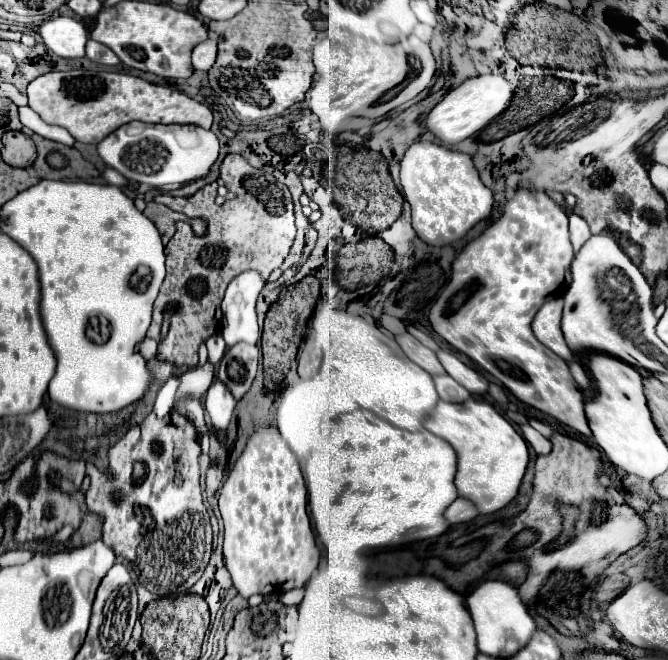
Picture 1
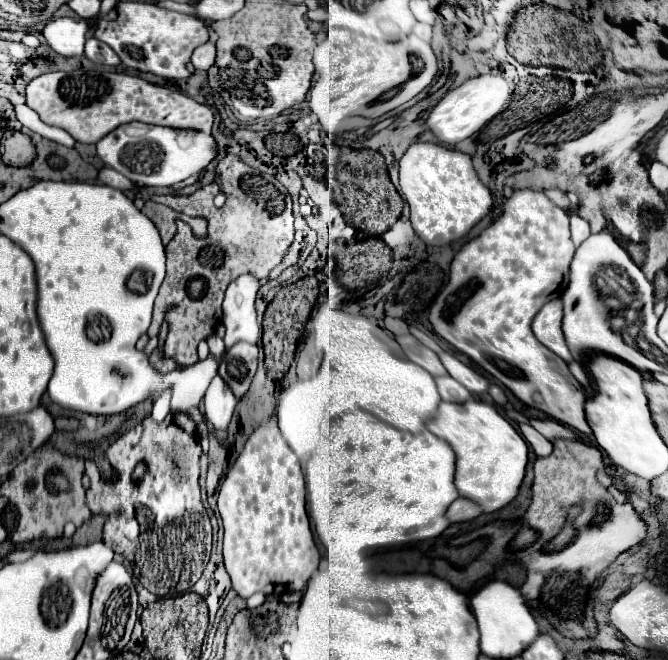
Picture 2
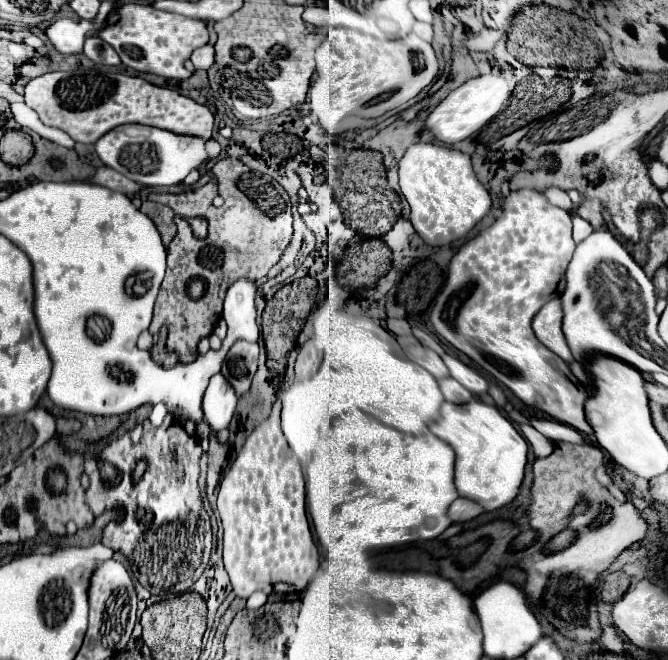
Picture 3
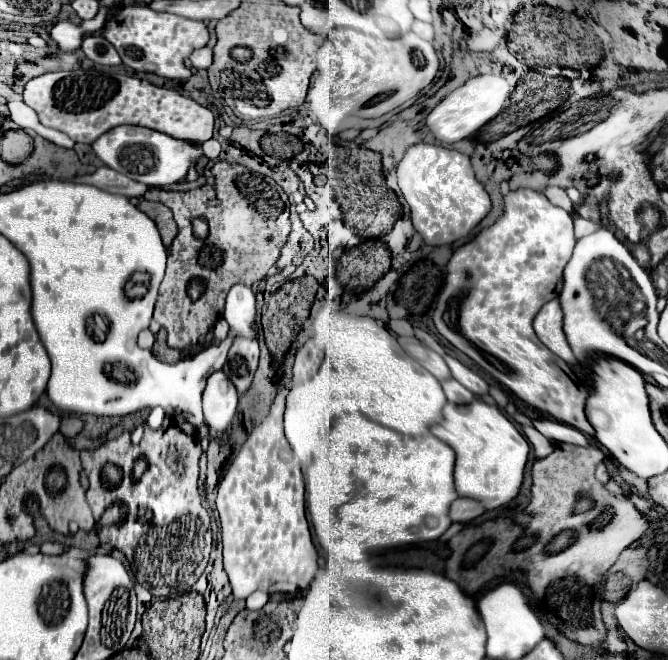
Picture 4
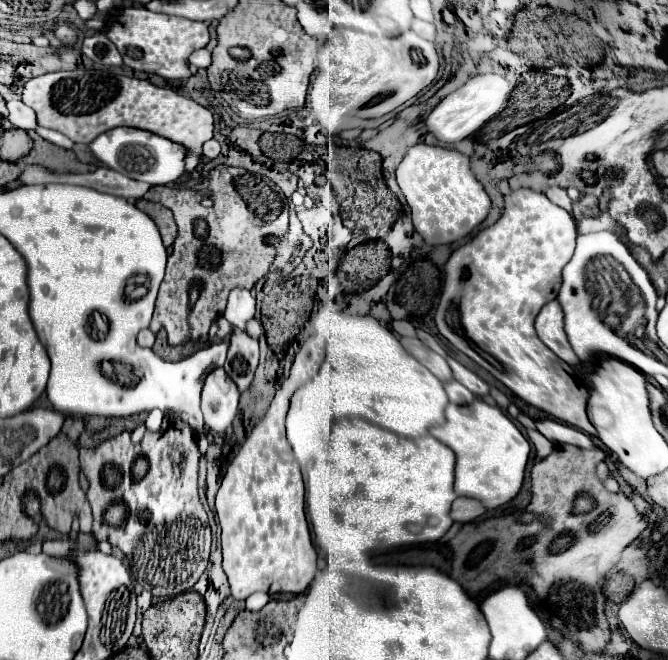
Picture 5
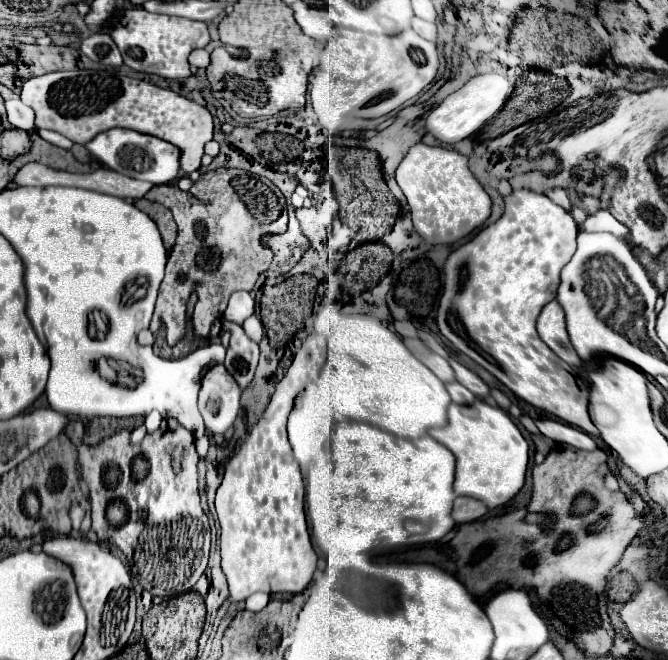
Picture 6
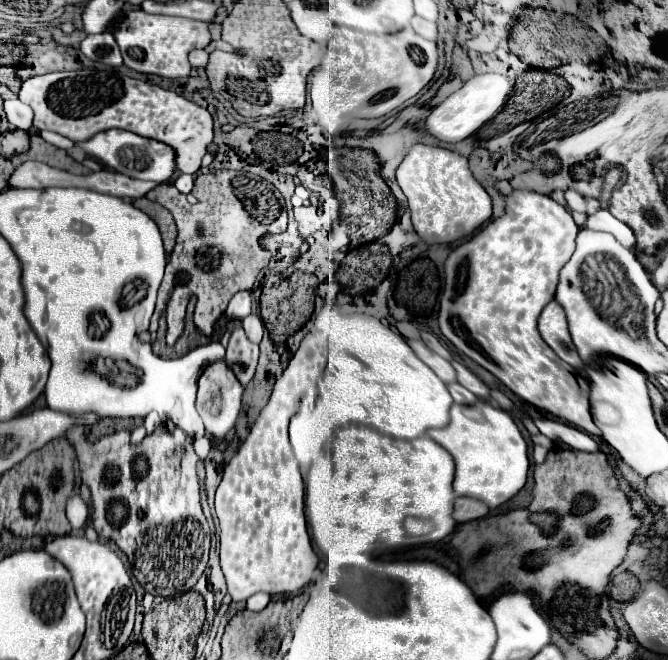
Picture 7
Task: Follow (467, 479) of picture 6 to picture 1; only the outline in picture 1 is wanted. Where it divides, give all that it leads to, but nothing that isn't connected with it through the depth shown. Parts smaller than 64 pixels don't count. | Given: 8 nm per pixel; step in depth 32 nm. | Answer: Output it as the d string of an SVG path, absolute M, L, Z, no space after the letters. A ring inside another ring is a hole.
M466 400L462 404L452 404L452 402L438 402L436 410L432 410L432 414L424 420L424 428L430 430L432 434L436 434L438 438L446 440L458 454L458 472L456 472L456 488L458 494L462 498L468 498L480 514L492 514L500 508L504 508L516 494L518 494L518 486L522 482L524 470L528 466L528 444L526 440L514 430L514 426L504 420L494 406L490 406L488 402L478 402L478 400Z

